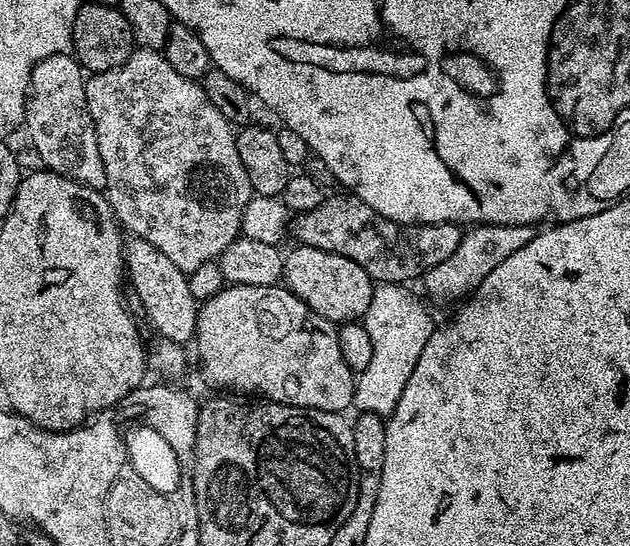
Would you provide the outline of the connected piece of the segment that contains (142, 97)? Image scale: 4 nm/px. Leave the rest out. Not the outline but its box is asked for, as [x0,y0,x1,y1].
[85,47,254,274]

